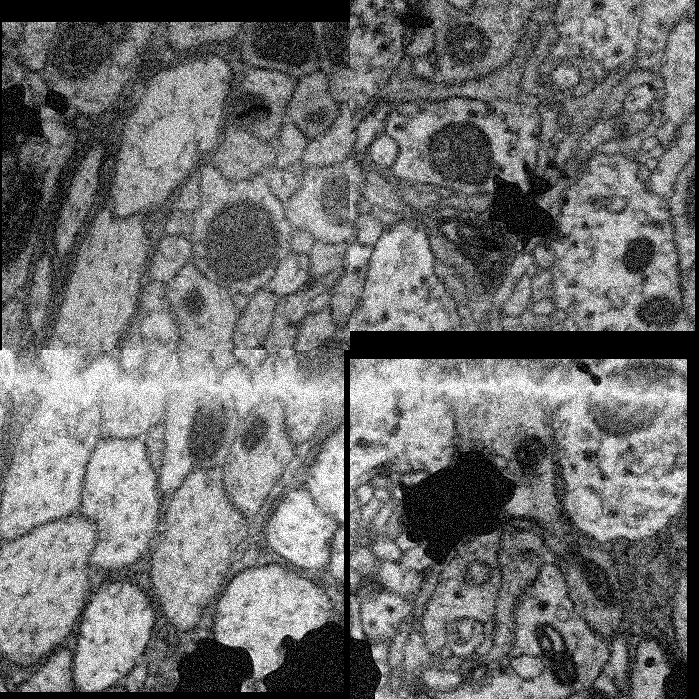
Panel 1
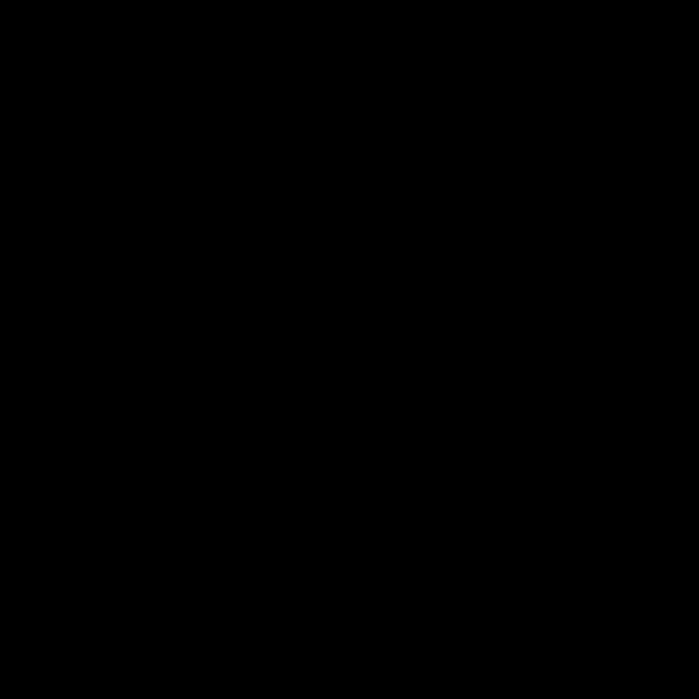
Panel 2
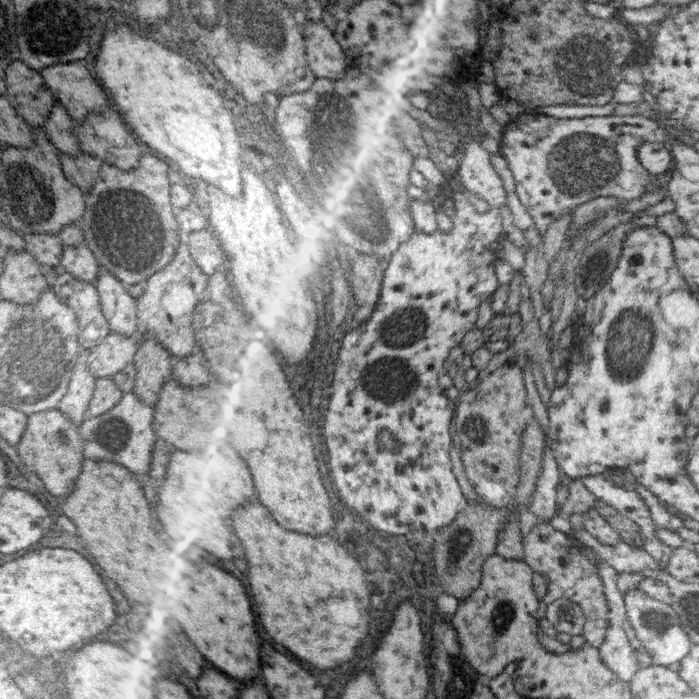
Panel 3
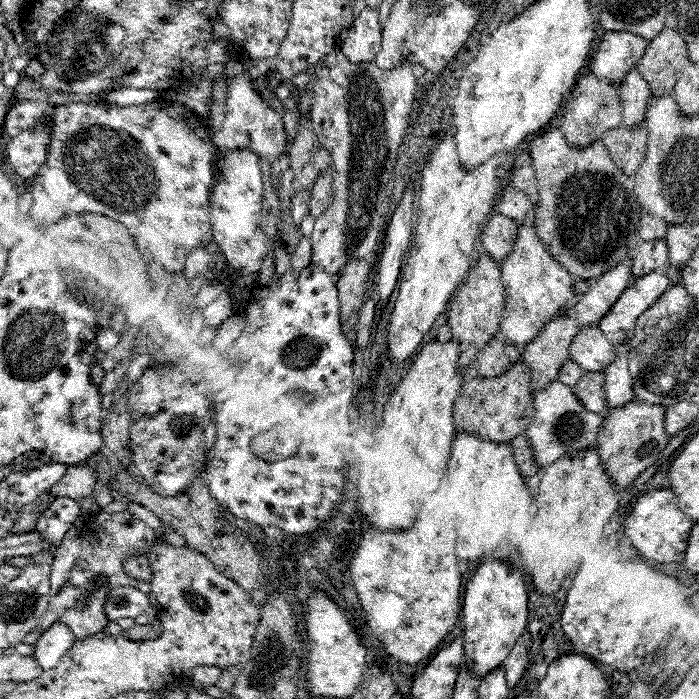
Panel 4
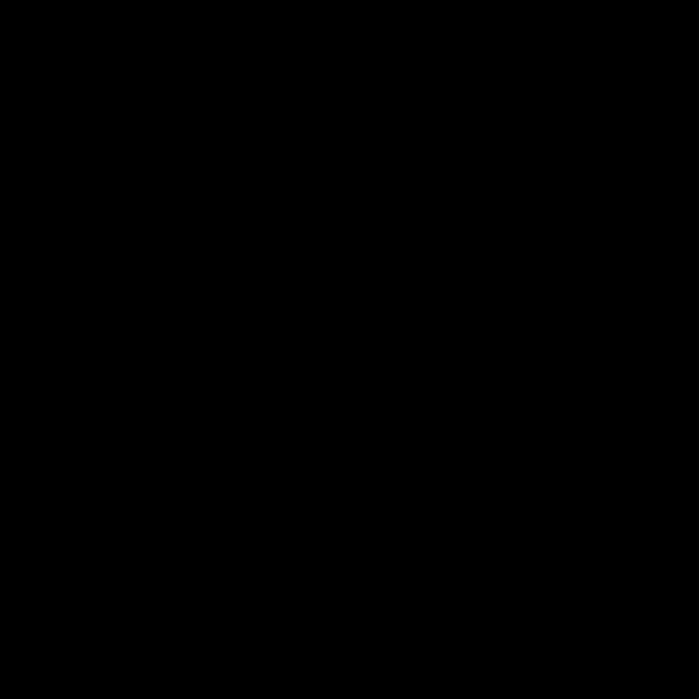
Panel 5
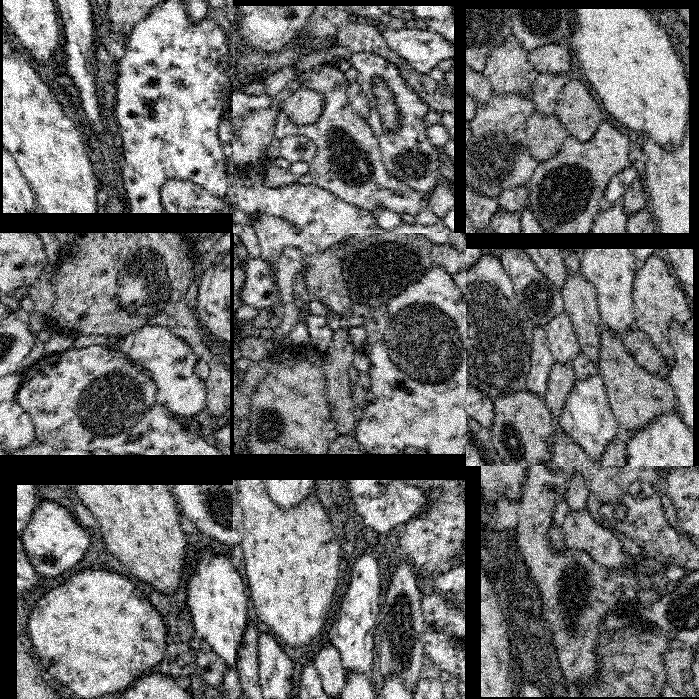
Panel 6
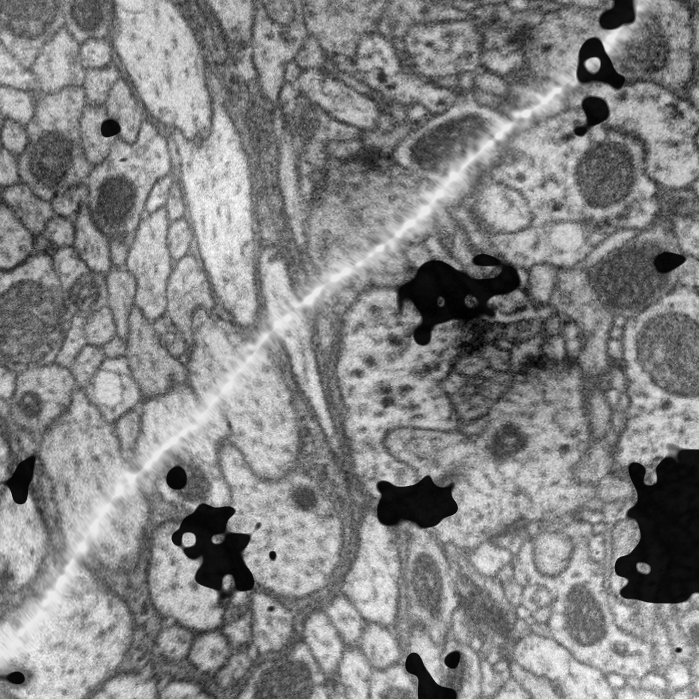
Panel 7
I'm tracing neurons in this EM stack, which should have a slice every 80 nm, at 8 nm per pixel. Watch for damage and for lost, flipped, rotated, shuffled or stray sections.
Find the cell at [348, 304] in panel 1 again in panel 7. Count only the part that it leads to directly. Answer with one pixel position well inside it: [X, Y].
[10, 243]

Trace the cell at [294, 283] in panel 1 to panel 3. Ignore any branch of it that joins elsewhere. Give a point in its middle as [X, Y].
[78, 259]

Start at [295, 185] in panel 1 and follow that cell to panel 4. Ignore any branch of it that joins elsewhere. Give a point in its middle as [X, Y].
[627, 148]

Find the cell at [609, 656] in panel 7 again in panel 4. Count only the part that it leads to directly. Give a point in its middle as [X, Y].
[107, 537]

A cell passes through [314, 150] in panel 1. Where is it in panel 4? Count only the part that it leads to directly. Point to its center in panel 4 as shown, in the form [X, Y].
[690, 96]

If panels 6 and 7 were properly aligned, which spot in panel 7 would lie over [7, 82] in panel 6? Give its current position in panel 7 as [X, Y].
[213, 354]

